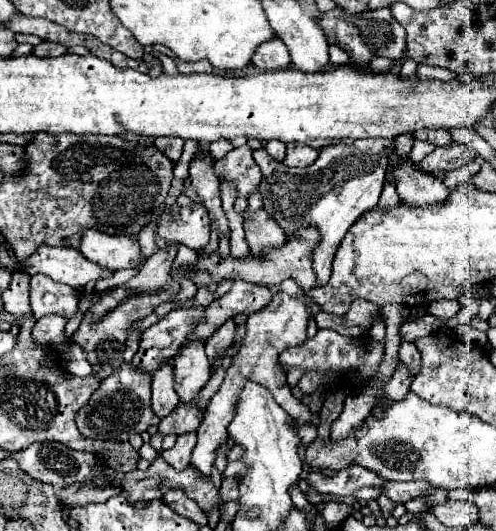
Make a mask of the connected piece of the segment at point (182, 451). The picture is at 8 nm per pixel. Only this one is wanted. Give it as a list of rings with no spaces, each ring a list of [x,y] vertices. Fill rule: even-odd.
[[[186,433],[186,435],[182,435],[182,437],[176,439],[176,445],[174,445],[172,449],[162,451],[160,455],[162,455],[162,459],[164,459],[168,465],[172,465],[176,471],[182,471],[182,469],[186,469],[188,463],[190,463],[190,453],[192,453],[194,445],[196,445],[196,433]]]

